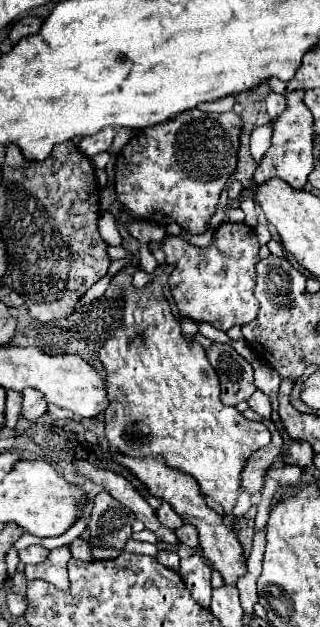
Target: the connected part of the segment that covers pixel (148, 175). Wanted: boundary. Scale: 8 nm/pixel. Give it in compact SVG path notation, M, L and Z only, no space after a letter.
M189 110L141 132L121 148L115 164L115 190L119 202L143 220L167 226L171 222L191 234L203 234L213 216L219 194L237 166L243 120L235 112L209 114Z

